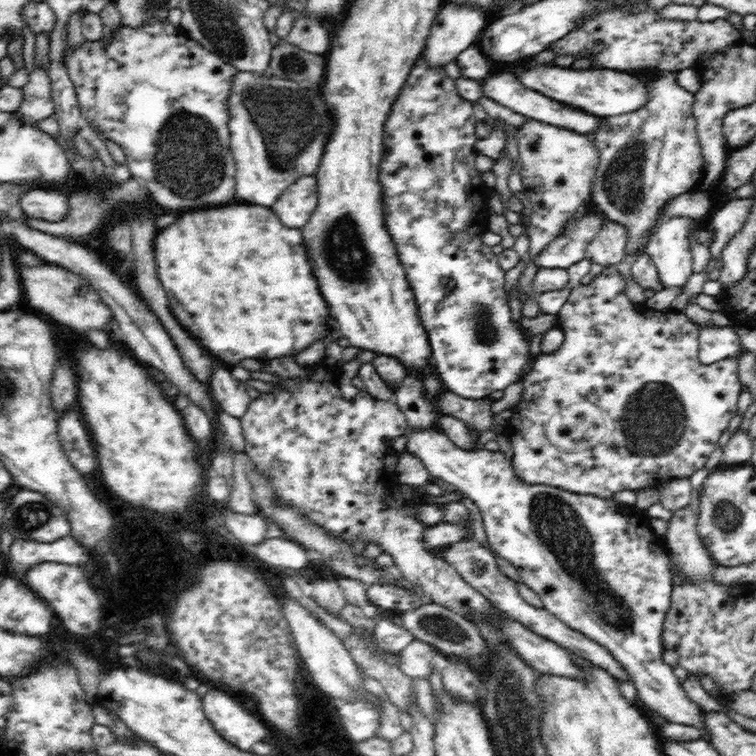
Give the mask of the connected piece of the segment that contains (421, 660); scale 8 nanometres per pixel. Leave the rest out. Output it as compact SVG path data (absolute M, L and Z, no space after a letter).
M414 639L397 660L397 667L413 678L429 678L432 668L442 662L442 653L429 642Z

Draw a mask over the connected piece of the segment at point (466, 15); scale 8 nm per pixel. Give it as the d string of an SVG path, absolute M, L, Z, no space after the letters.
M445 2L434 19L421 56L432 67L444 67L452 60L456 60L458 54L464 52L466 48L478 45L478 38L488 23L484 10L478 7Z

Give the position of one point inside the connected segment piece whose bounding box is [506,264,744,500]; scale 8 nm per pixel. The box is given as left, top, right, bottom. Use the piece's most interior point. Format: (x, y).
(663, 412)

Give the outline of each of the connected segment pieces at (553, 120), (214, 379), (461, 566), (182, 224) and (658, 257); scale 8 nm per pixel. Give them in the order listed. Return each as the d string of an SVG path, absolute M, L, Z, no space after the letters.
M502 70L491 71L484 79L485 80L481 82L481 84L483 84L482 90L484 91L484 95L498 102L498 104L512 109L514 112L527 116L528 119L558 125L559 127L570 129L578 134L589 136L591 136L599 126L602 126L603 118L594 116L586 110L572 108L567 104L552 100L539 92L534 92L534 90L530 90L518 82L518 78L516 78L513 73L506 73Z
M216 368L216 372L210 374L210 382L207 386L218 409L237 419L244 416L249 409L249 404L253 401L244 382L232 380L230 372L224 368Z
M473 538L470 540L458 540L456 544L444 548L439 554L446 562L450 565L455 566L458 574L468 583L474 590L478 591L482 596L485 596L490 604L497 610L500 610L504 617L514 619L524 626L528 627L532 632L539 634L553 640L556 644L568 649L578 656L585 658L592 662L595 666L599 666L604 669L610 676L619 682L629 682L630 677L628 673L624 670L624 667L620 665L618 660L604 648L601 644L596 641L584 636L580 632L572 630L567 624L564 624L561 620L558 620L553 614L550 614L547 610L543 608L536 608L524 601L522 597L518 594L516 589L516 582L514 582L509 577L506 577L497 566L496 559L494 555L496 552L490 547L482 547Z
M234 204L226 214L218 214L218 208L186 212L154 238L157 275L170 294L172 314L180 324L186 324L184 328L198 338L210 354L224 362L298 354L330 332L328 308L318 292L302 236L300 230L286 228L270 208L262 206Z
M683 216L664 217L664 220L658 222L656 231L652 233L648 244L644 248L644 255L648 255L651 262L655 265L662 289L684 288L688 283L688 278L694 274L692 270L693 258L689 249L691 238L689 236L698 230L700 223L701 221L698 219L694 220Z

